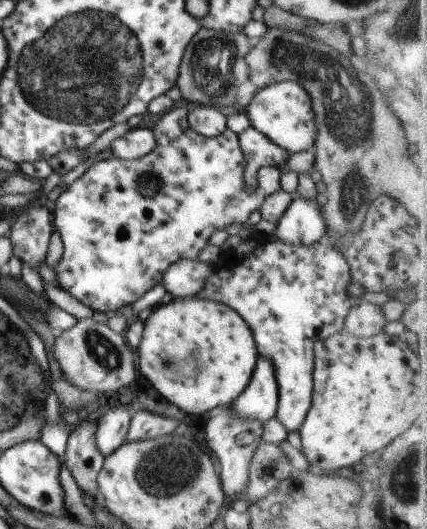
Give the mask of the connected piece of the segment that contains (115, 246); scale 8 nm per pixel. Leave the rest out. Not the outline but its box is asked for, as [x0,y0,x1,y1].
[52,107,282,314]

